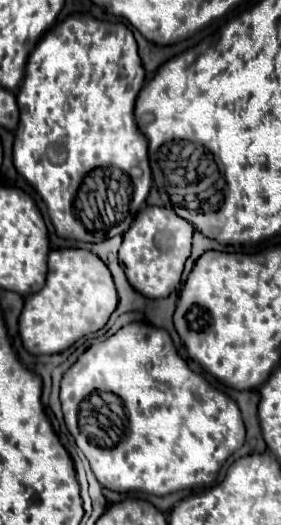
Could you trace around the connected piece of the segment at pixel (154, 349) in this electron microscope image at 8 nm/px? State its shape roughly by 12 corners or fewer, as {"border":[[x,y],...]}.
{"border":[[130,322],[62,376],[104,488],[210,486],[236,402]]}

